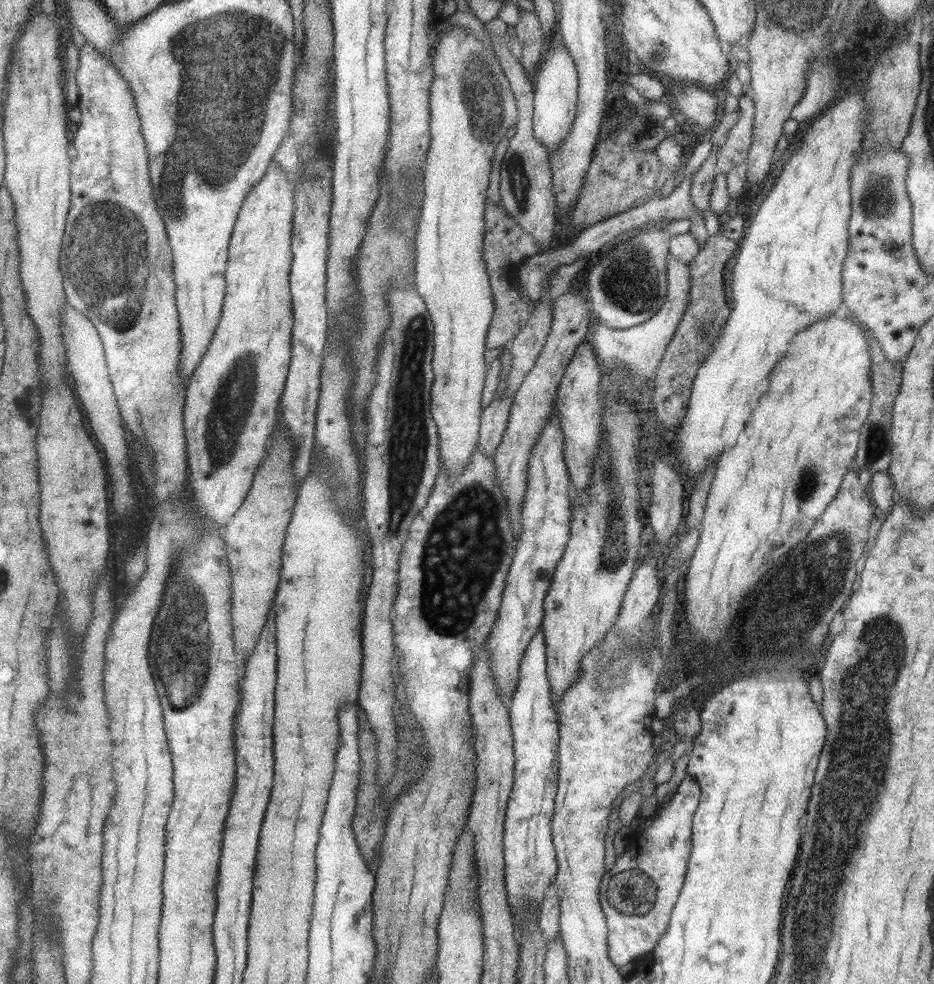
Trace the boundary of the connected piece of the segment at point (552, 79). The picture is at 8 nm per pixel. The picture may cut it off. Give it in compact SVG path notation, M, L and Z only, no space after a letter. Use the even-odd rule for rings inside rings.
M549 44L546 55L542 57L538 72L533 78L535 93L533 129L534 137L550 149L556 149L562 139L568 135L576 118L576 107L578 106L579 79L576 63L570 56L566 46L556 47Z

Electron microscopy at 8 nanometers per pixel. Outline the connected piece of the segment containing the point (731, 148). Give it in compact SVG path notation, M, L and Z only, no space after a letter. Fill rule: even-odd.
M751 94L737 96L740 116L738 122L729 131L726 143L718 150L717 168L719 172L728 174L734 166L742 164L752 144L752 133L755 119L755 102Z

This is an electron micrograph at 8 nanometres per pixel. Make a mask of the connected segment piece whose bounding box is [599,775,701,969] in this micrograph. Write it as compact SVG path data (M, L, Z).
M686 775L676 793L660 813L651 818L644 831L630 834L625 851L616 857L612 869L603 874L599 886L599 898L606 916L608 928L608 954L610 961L618 968L633 963L642 954L652 952L668 929L672 910L684 886L692 850L693 816L701 799L701 786L692 776Z

